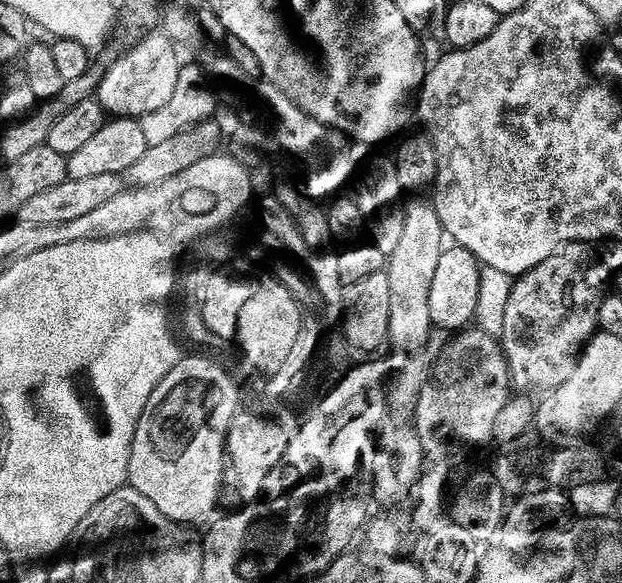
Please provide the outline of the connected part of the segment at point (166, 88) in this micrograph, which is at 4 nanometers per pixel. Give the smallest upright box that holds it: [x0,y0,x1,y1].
[95,33,182,119]

